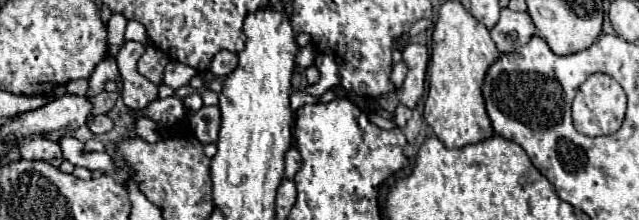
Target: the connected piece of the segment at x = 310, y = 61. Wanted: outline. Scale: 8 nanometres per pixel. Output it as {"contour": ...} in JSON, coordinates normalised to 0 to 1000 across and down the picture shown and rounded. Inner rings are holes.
{"contour":[[[484,200],[479,214],[469,218],[462,282],[465,295],[479,309],[491,291],[495,255],[495,218],[488,200]]]}

